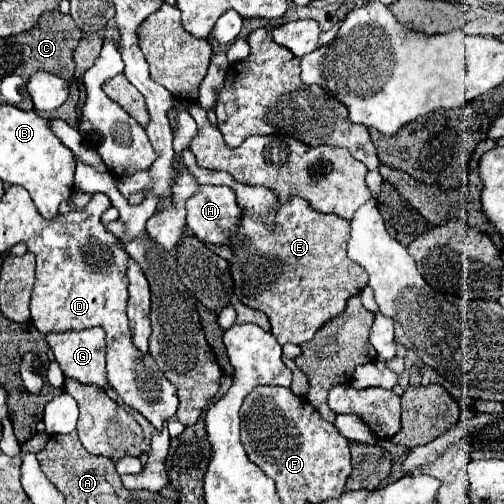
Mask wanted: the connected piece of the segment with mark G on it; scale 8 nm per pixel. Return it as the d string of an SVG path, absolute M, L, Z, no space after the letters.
M91 327L85 331L71 331L71 333L49 333L47 343L55 353L57 363L65 377L75 379L79 383L95 385L101 391L109 389L109 379L105 371L105 331L101 327Z

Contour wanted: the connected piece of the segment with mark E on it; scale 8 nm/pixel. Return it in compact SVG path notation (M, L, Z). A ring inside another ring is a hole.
M189 149L183 151L183 161L201 185L227 185L229 189L235 191L237 205L241 205L243 215L241 215L237 233L227 243L227 247L233 253L233 259L229 261L233 285L235 285L235 291L239 293L241 303L245 303L247 307L259 309L269 317L271 327L273 327L271 333L275 335L275 339L281 345L285 345L285 343L301 345L309 339L313 339L315 331L321 329L321 325L325 325L327 321L331 321L333 317L343 313L349 297L359 295L363 291L363 287L367 285L367 273L361 265L357 265L355 261L351 261L347 257L347 241L349 241L349 233L351 233L349 221L345 221L337 215L319 213L319 211L311 209L311 205L301 197L289 197L287 203L279 203L277 195L267 187L243 185L243 183L233 181L233 177L229 173L219 175L217 171L201 169L201 167L197 167L195 157ZM267 211L275 211L273 227L267 227L263 223L263 217Z

